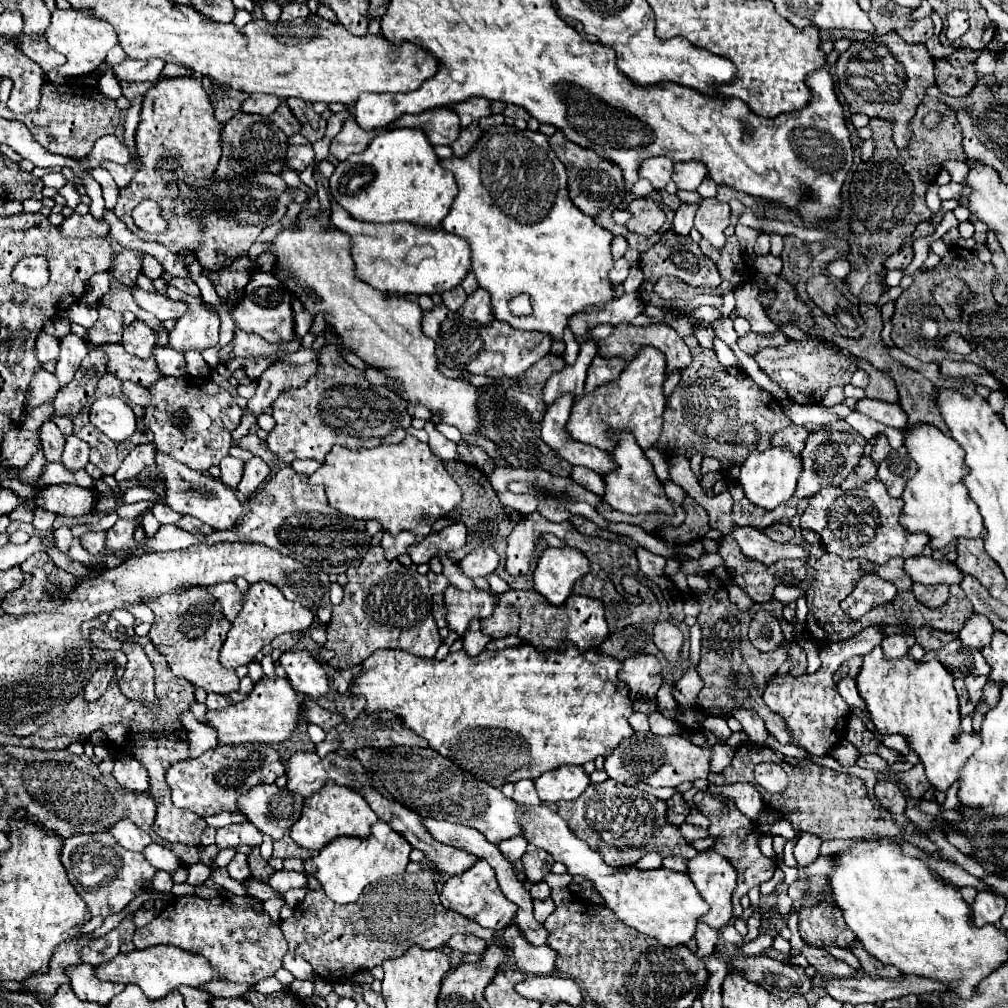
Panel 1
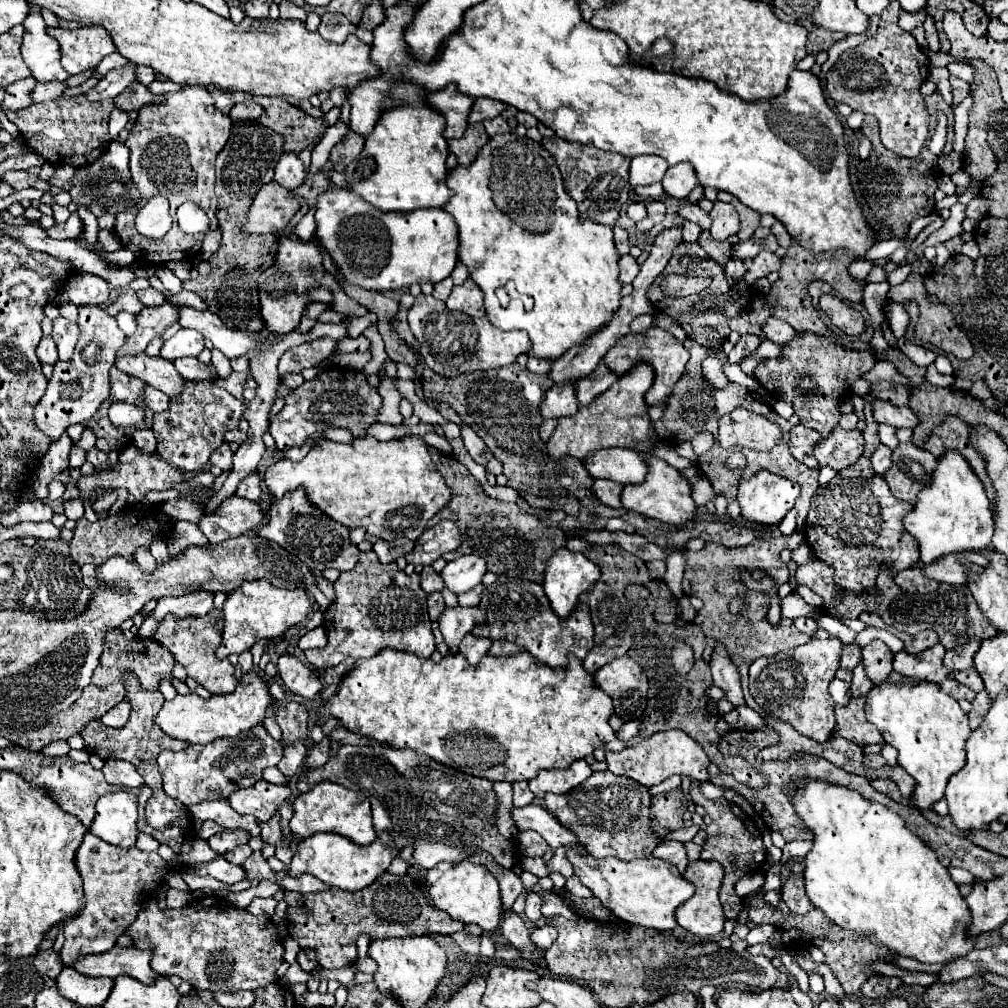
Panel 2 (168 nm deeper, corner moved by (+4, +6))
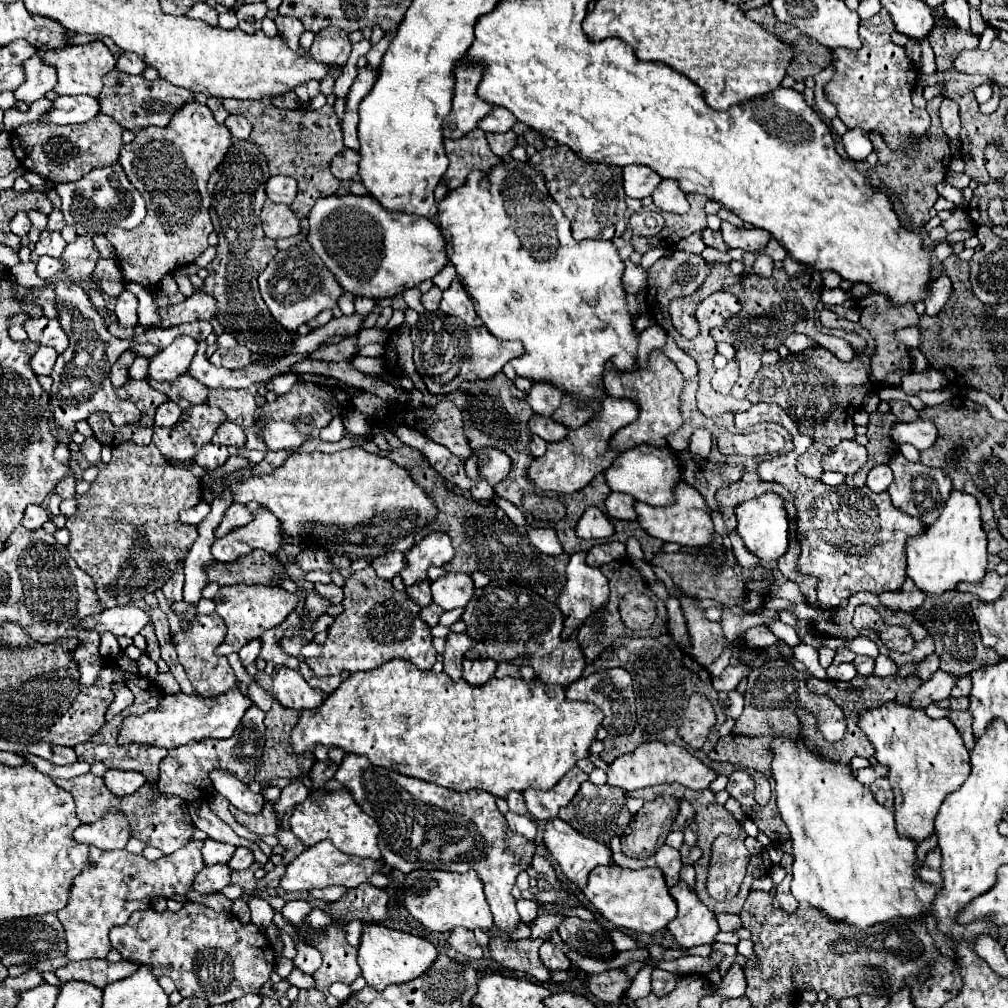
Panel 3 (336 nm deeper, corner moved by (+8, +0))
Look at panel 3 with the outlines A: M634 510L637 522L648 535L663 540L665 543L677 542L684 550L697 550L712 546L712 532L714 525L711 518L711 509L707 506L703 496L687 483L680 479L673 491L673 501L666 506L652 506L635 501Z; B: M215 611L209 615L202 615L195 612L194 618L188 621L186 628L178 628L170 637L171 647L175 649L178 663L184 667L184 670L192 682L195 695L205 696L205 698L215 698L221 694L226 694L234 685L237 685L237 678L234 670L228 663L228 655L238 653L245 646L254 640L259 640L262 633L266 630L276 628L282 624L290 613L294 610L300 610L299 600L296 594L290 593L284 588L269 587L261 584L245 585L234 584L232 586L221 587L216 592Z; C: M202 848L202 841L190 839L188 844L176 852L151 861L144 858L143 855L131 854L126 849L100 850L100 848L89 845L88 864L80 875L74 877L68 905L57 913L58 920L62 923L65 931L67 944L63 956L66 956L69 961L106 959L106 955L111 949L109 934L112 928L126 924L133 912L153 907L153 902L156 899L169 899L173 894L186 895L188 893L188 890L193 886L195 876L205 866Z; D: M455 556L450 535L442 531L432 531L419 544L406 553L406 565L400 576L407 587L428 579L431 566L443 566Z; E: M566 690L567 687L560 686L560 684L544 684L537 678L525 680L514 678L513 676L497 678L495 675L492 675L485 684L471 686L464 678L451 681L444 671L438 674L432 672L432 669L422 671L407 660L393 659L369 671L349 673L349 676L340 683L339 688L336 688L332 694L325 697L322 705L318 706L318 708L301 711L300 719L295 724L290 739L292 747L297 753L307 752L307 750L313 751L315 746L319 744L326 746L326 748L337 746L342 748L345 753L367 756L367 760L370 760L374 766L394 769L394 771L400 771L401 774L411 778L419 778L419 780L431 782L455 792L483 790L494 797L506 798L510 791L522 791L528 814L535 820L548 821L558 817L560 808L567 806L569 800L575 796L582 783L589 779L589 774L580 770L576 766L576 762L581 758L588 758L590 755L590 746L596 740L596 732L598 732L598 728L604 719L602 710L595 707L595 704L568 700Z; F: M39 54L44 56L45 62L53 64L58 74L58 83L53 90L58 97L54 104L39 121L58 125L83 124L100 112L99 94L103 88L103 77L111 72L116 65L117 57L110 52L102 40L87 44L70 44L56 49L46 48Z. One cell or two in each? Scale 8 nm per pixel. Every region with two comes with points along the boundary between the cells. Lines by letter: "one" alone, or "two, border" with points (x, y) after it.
A: one
B: two, border (215, 610), (215, 613), (222, 620), (226, 628), (224, 639), (216, 651), (227, 656)
C: one
D: one
E: two, border (575, 766), (552, 787), (539, 789), (530, 786), (523, 793)
F: two, border (58, 95), (87, 93), (98, 97)

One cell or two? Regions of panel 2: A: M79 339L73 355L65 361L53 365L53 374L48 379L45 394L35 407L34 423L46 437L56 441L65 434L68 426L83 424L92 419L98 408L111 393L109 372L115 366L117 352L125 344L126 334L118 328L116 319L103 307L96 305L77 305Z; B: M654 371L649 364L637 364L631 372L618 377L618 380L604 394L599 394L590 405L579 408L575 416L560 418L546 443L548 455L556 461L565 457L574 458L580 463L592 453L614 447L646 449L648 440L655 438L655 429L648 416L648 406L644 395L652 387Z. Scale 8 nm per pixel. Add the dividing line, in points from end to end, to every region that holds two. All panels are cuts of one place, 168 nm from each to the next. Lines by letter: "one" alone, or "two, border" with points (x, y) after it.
A: one
B: one

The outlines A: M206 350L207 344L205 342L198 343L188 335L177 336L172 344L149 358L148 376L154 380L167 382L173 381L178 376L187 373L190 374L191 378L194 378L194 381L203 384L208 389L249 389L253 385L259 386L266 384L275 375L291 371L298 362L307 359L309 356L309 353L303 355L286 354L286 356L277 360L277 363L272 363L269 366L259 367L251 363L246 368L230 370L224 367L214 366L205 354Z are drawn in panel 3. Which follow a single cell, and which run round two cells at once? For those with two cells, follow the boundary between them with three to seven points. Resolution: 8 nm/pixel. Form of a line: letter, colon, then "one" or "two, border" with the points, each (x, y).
A: two, border (199, 343), (186, 369), (187, 372)

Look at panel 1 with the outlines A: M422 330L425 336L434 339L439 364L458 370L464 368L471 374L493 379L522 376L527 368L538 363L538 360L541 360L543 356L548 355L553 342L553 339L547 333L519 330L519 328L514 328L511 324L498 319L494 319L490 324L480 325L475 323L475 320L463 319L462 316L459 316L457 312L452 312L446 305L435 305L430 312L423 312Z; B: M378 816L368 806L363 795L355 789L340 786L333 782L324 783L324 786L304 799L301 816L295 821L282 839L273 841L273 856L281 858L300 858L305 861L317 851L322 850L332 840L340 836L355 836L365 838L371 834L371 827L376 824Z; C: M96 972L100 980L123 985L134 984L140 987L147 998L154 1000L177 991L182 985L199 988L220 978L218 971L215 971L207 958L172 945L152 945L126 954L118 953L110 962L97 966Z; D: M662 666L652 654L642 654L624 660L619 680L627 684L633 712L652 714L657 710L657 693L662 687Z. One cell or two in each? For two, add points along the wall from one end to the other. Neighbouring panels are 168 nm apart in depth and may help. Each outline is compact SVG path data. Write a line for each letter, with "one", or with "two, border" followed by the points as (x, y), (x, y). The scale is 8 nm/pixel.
A: one
B: two, border (289, 831), (289, 836), (299, 846), (316, 851)
C: one
D: one

